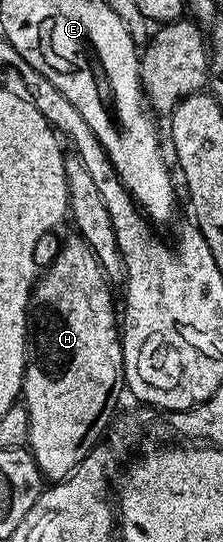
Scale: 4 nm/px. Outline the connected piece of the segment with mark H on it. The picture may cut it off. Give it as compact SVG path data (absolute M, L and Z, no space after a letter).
M72 237L56 253L55 260L52 261L51 268L47 271L47 276L43 280L41 279L34 284L31 298L27 304L27 364L25 365L25 373L23 374L21 402L27 406L27 412L29 413L27 447L32 457L34 457L44 480L60 481L70 475L82 459L104 438L105 432L108 430L109 424L116 414L115 398L118 397L119 387L121 391L121 384L123 383L123 341L120 328L117 326L117 303L116 300L115 303L111 300L112 284L109 282L107 274L101 269L97 257L93 253L93 249L89 249L89 245L85 245L83 239Z

